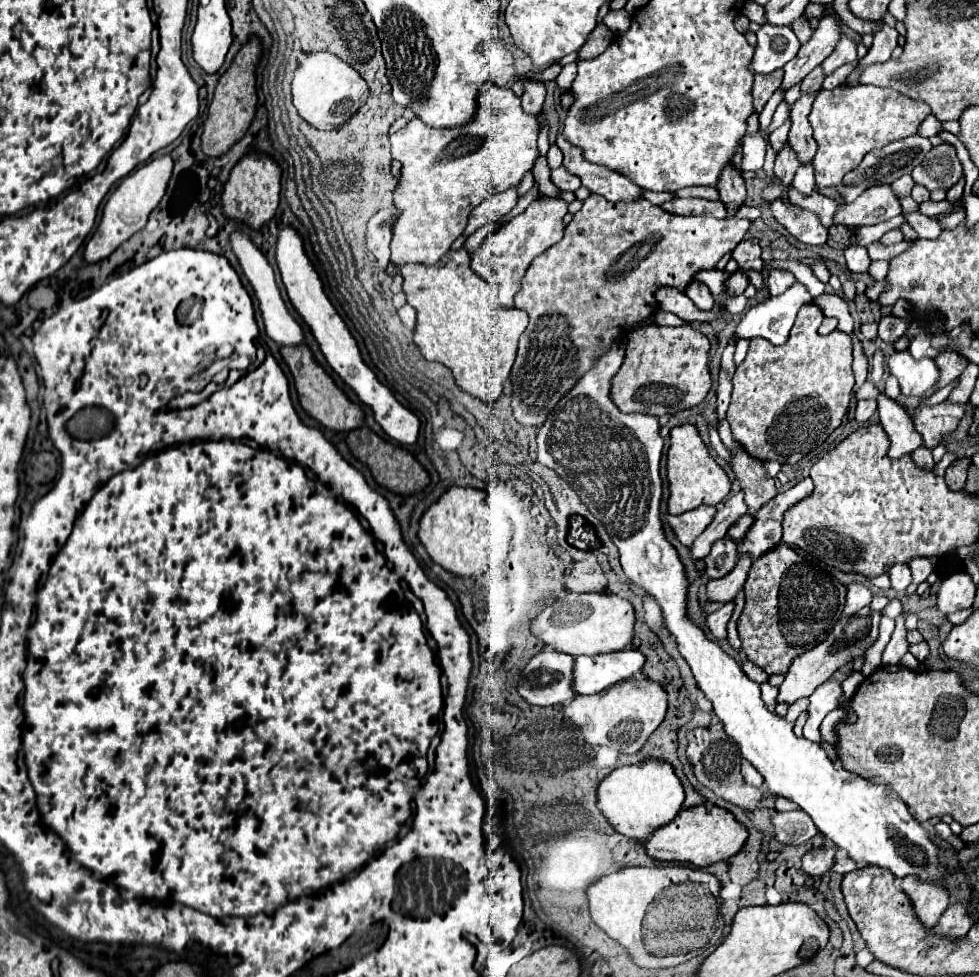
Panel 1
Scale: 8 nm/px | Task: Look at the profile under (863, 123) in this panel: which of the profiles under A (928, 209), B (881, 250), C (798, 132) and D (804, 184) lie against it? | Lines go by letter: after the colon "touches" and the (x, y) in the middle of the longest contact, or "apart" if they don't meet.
A: apart
B: apart
C: touches (812, 129)
D: touches (814, 175)

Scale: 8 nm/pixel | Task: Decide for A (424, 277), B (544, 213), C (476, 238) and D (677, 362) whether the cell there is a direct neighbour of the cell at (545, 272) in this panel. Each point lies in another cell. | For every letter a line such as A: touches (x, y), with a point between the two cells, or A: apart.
A: touches (519, 337)
B: touches (531, 263)
C: apart
D: touches (629, 332)

